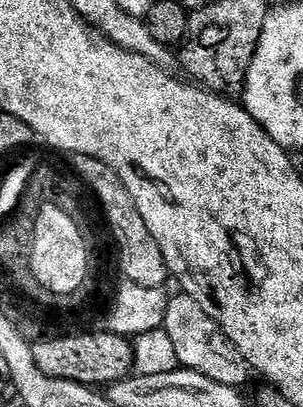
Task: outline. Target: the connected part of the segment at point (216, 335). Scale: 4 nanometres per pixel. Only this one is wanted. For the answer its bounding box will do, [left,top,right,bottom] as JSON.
[163,292,251,389]

